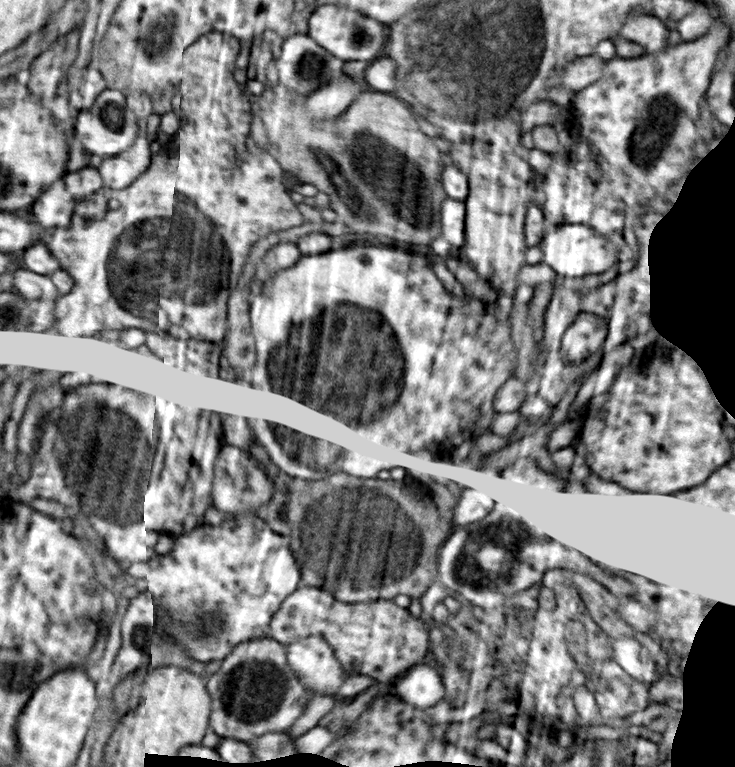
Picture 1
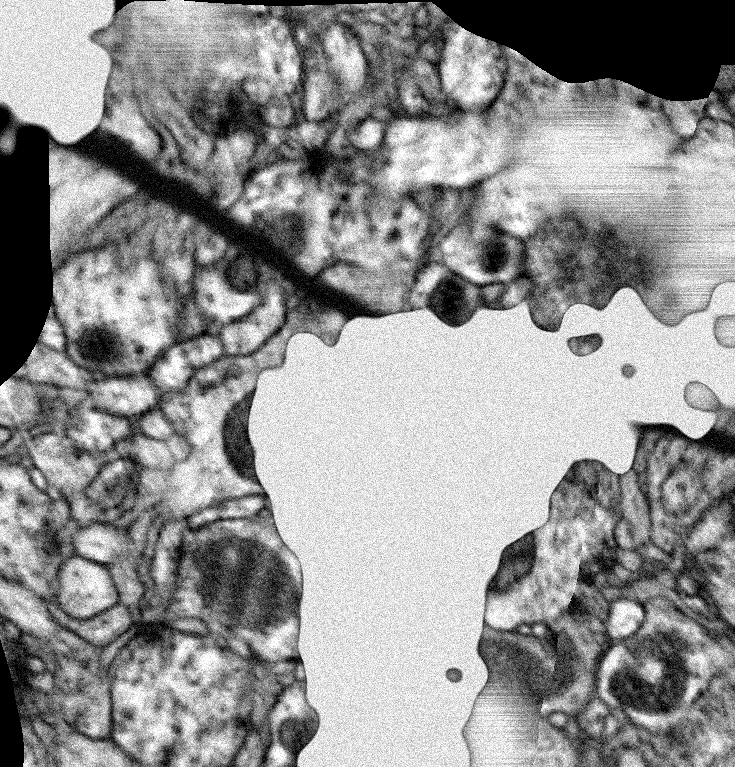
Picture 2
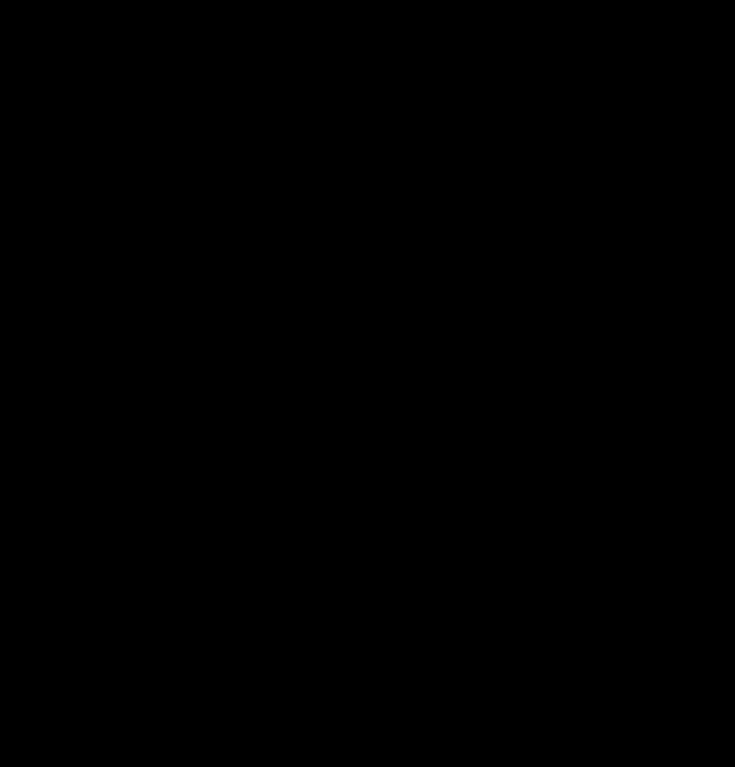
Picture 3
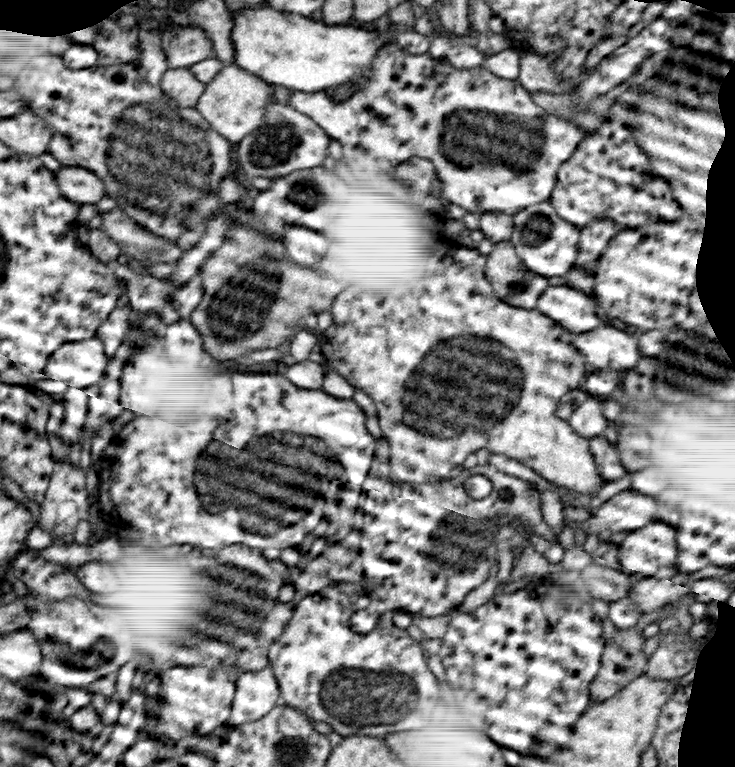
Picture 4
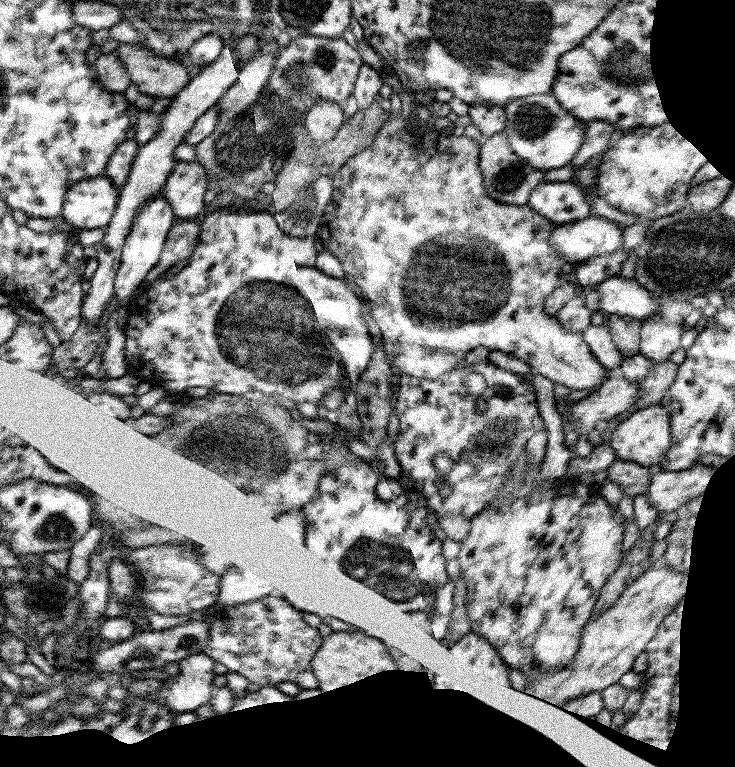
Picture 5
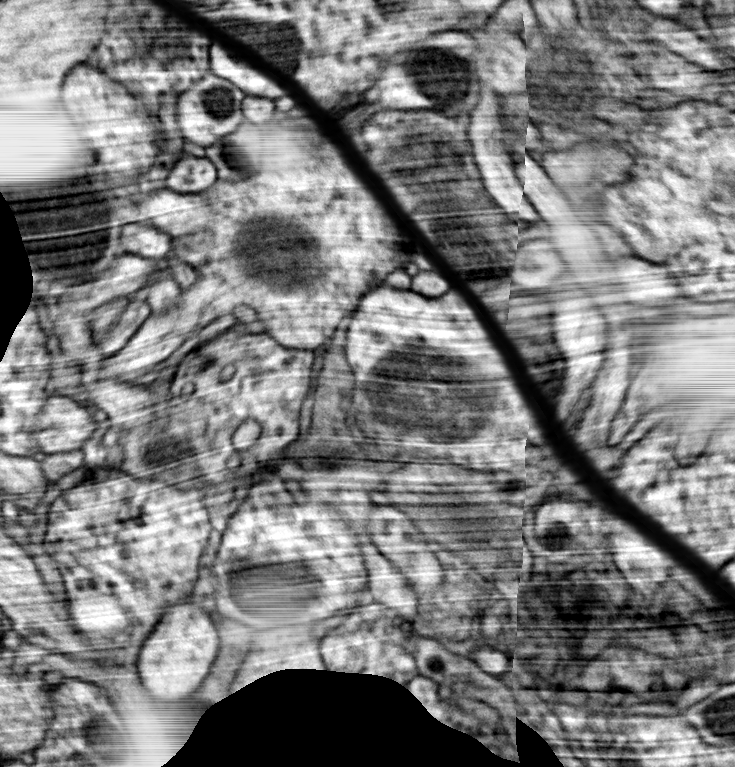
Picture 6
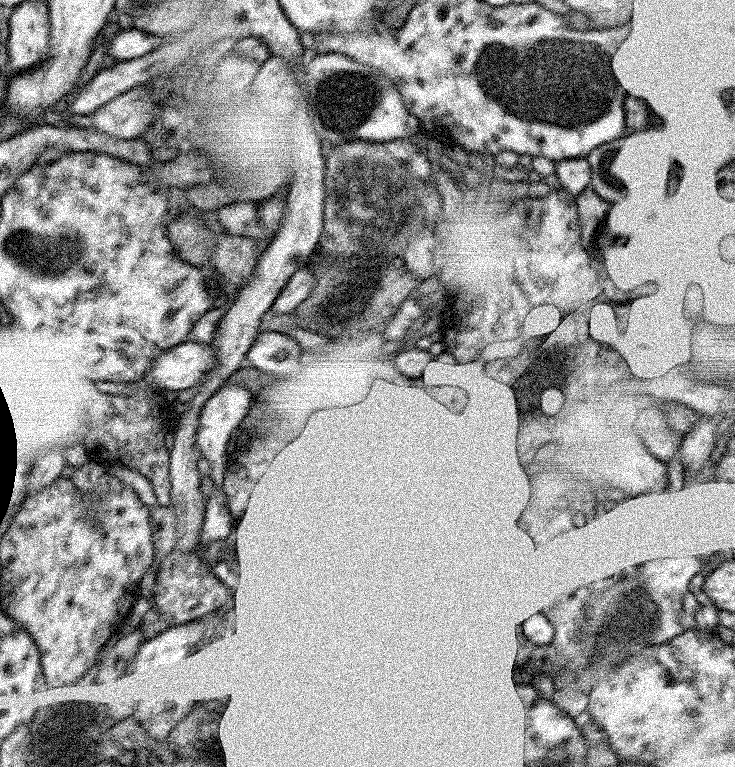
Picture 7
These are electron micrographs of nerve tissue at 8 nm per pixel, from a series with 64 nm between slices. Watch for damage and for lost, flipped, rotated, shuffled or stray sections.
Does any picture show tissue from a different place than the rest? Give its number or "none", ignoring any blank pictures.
none

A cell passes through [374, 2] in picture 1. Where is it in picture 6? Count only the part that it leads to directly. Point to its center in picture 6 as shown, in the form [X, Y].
[503, 61]

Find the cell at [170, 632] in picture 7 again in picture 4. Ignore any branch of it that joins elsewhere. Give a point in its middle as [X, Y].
[15, 655]

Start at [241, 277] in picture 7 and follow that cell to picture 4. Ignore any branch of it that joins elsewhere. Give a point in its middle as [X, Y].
[133, 240]

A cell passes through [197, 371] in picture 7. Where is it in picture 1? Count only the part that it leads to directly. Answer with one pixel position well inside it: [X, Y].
[575, 249]

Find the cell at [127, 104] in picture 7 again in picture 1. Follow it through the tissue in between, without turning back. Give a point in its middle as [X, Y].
[647, 31]

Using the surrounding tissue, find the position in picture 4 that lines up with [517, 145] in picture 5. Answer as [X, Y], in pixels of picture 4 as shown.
[526, 253]

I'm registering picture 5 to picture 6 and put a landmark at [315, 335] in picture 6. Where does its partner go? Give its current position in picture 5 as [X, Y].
[404, 359]

